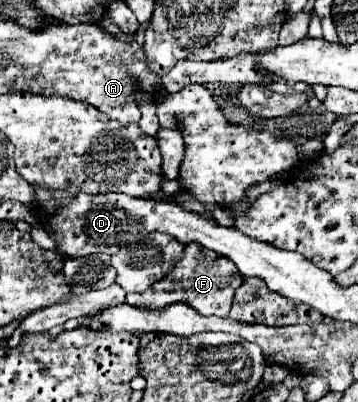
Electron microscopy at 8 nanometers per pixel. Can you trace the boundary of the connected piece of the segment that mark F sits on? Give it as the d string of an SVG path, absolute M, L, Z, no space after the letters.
M188 244L184 248L184 258L176 268L166 276L166 280L160 280L150 288L150 292L144 292L142 296L138 294L126 294L126 304L136 306L148 306L148 308L164 308L174 302L184 302L196 308L202 316L228 316L232 300L234 300L234 290L242 284L242 276L238 268L226 260L224 256L218 256L216 252L210 252L202 248L200 244Z

